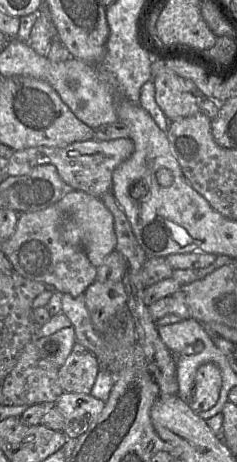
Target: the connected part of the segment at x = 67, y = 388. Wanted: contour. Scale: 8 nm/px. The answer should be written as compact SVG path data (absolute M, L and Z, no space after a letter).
M75 342L65 363L58 368L59 385L64 392L89 394L99 370L92 352Z

